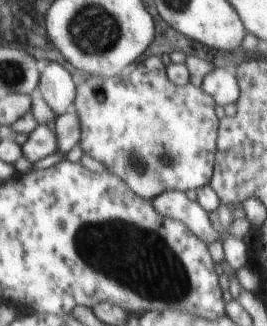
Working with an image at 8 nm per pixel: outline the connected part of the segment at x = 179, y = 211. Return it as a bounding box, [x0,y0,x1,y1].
[150,190,222,243]

